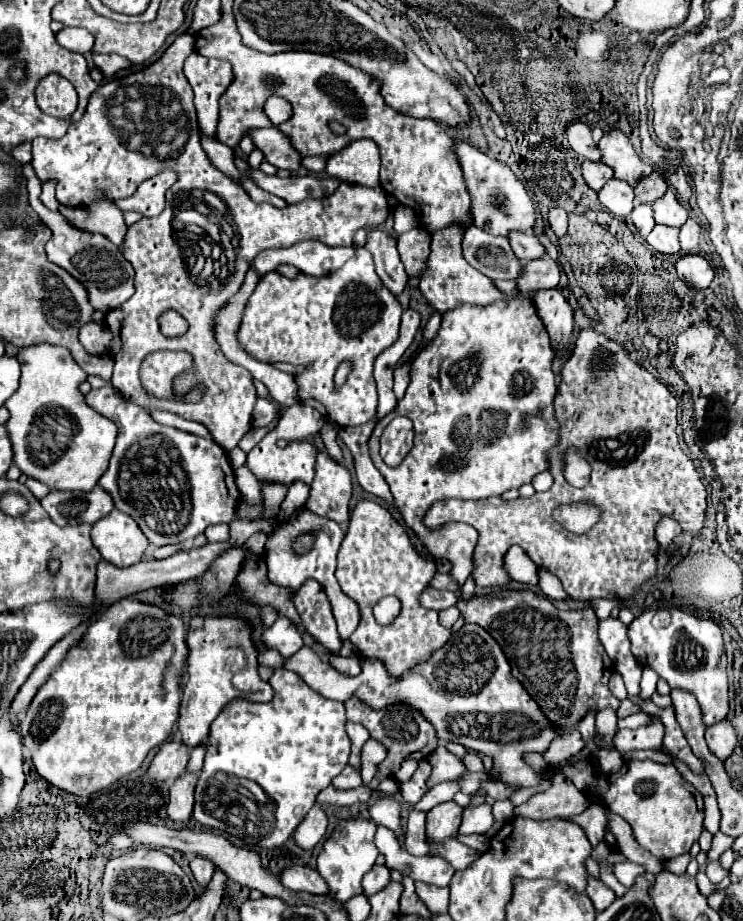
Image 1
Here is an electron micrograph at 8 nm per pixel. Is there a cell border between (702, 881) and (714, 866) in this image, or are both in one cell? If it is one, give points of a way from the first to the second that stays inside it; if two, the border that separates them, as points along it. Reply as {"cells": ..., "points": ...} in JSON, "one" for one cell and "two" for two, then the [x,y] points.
{"cells":"two","points":[[704,871],[708,879],[714,885],[717,885],[717,883],[721,883],[721,881],[723,881],[723,879],[730,873]]}

